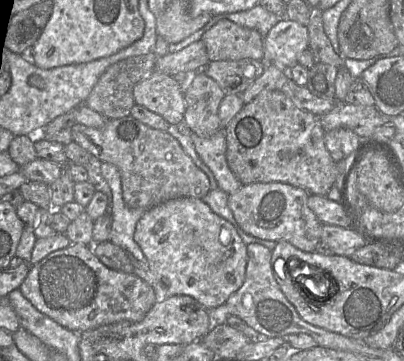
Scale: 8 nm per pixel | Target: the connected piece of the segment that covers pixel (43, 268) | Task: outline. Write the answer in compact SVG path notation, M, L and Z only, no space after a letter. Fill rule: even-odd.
M71 243L48 254L30 270L19 287L22 295L42 314L61 326L78 333L122 321L140 322L158 301L154 289L135 273L106 267L93 253L92 245Z

